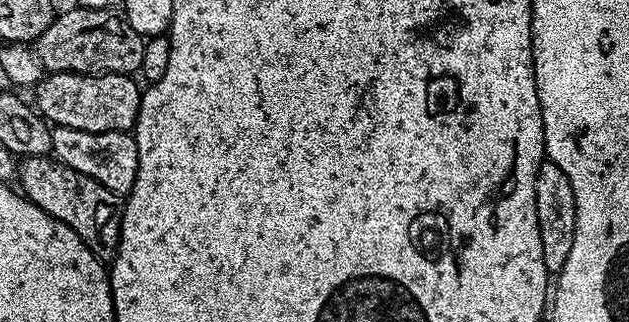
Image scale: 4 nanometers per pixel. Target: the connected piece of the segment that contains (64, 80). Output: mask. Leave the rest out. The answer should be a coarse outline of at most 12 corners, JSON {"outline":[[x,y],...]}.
{"outline":[[44,74],[34,106],[48,124],[130,132],[131,75]]}

